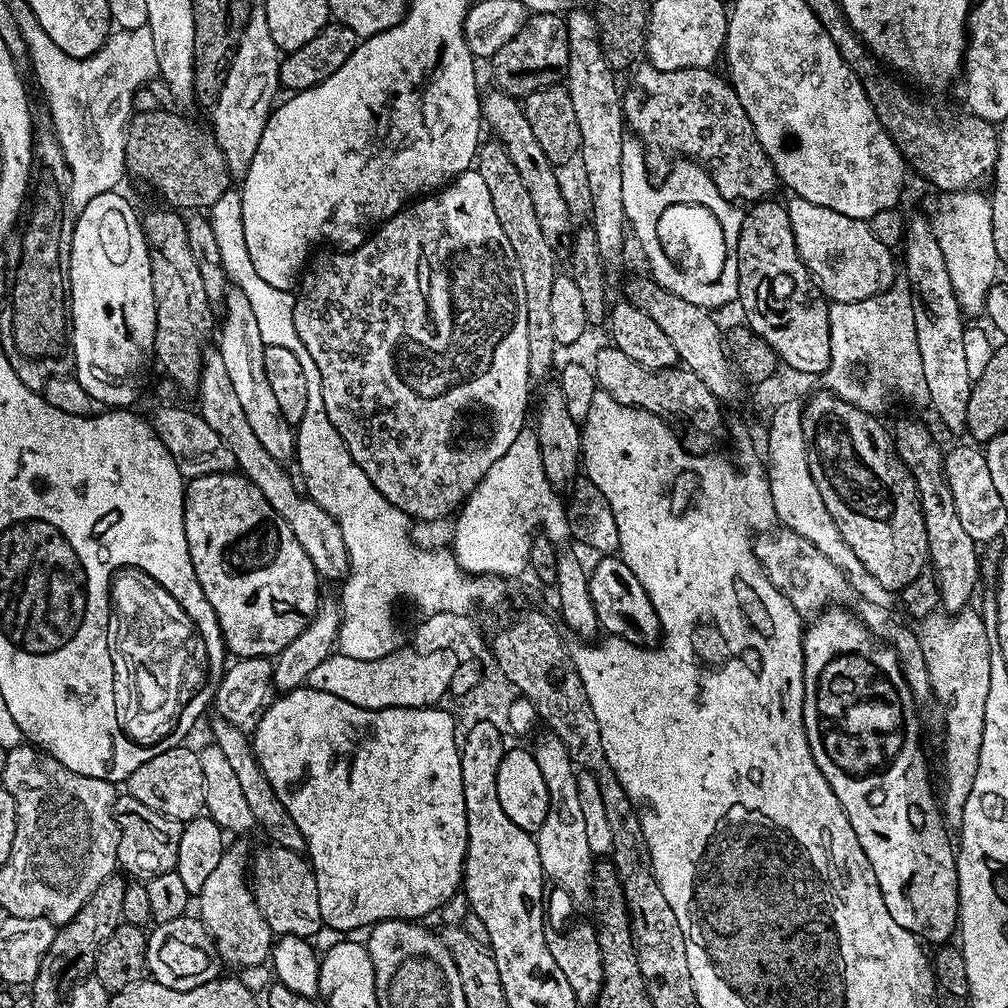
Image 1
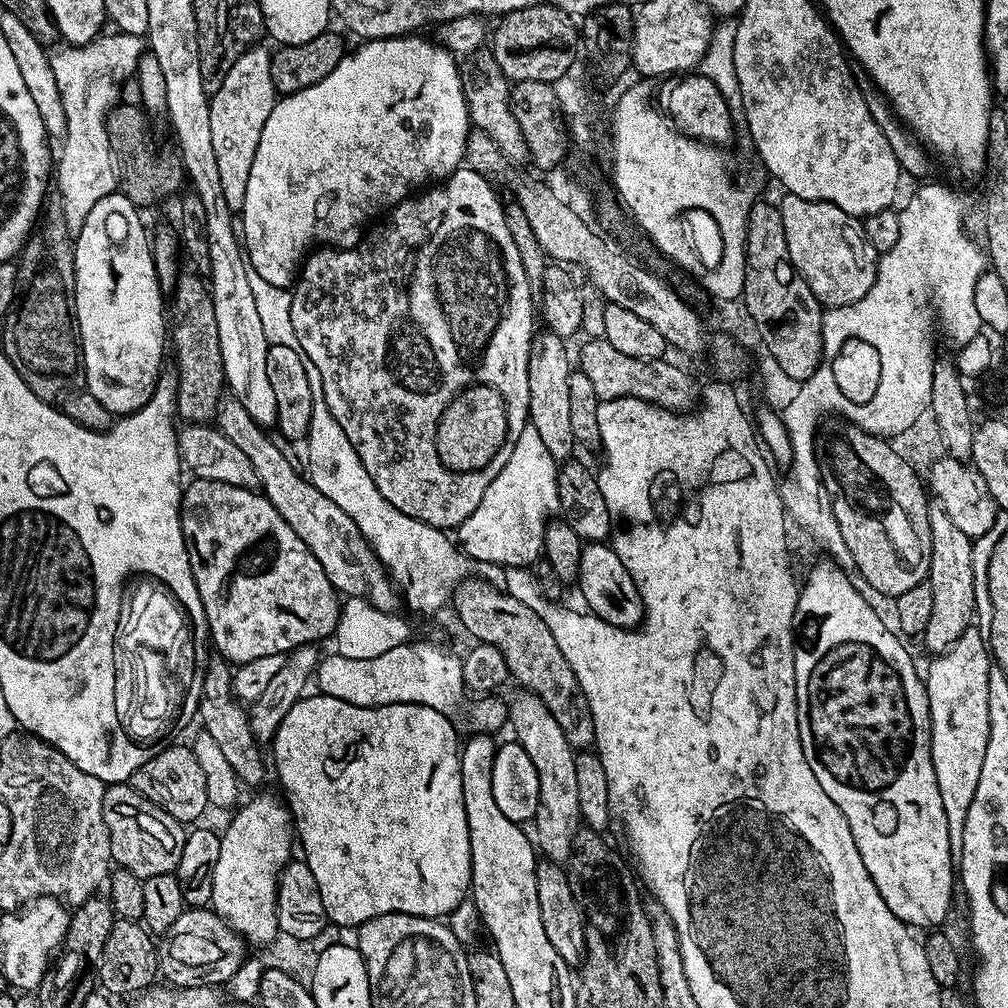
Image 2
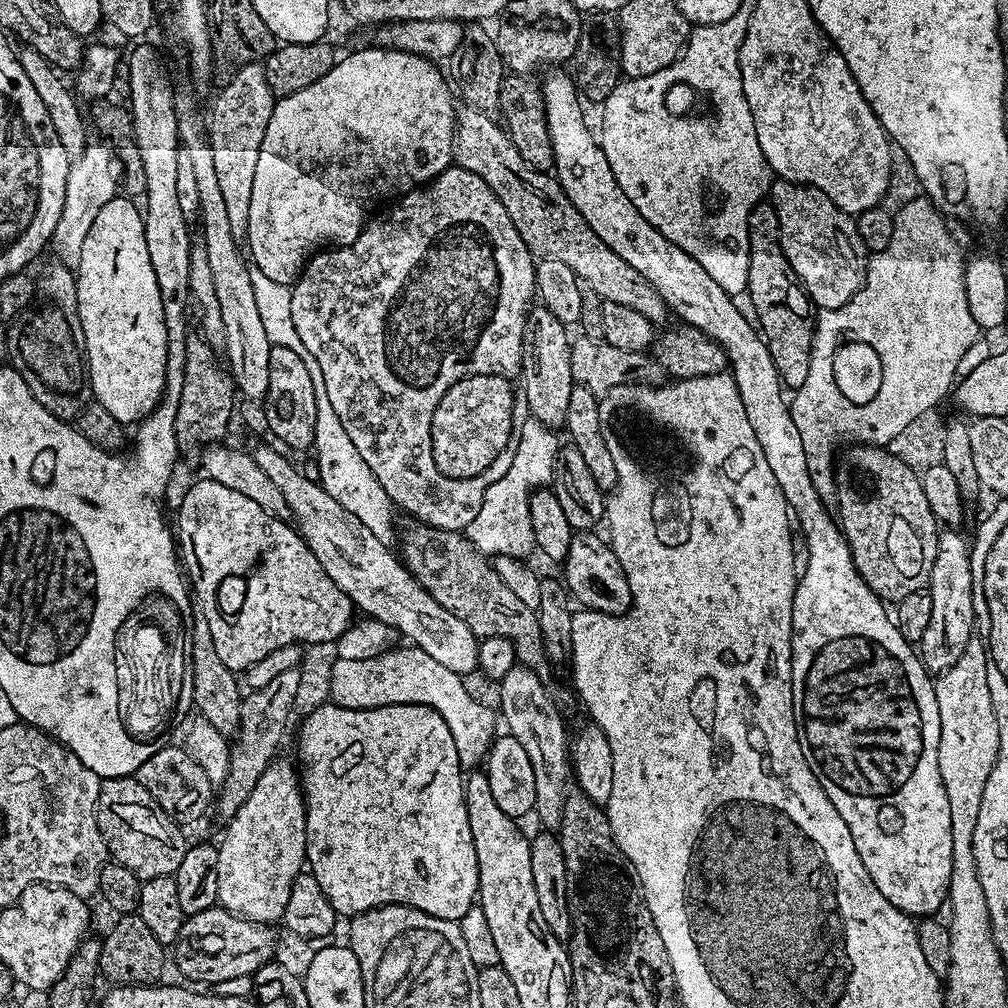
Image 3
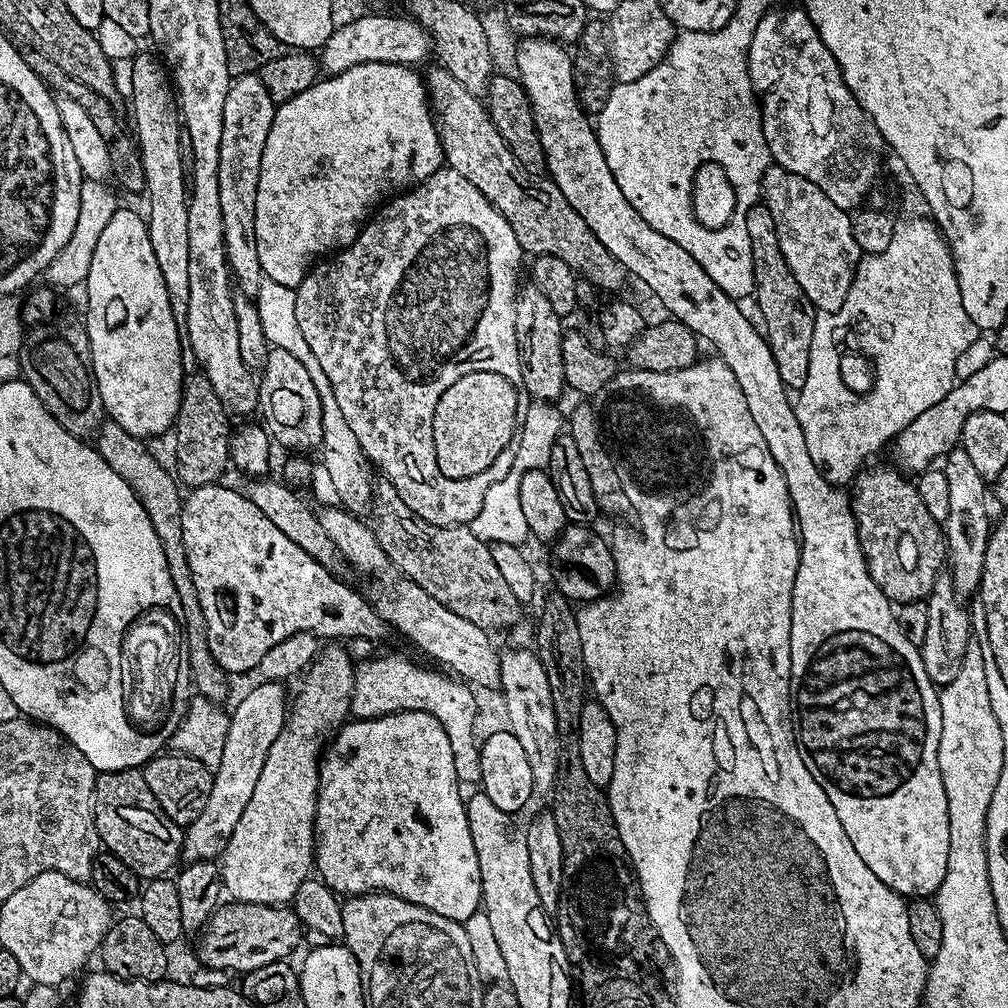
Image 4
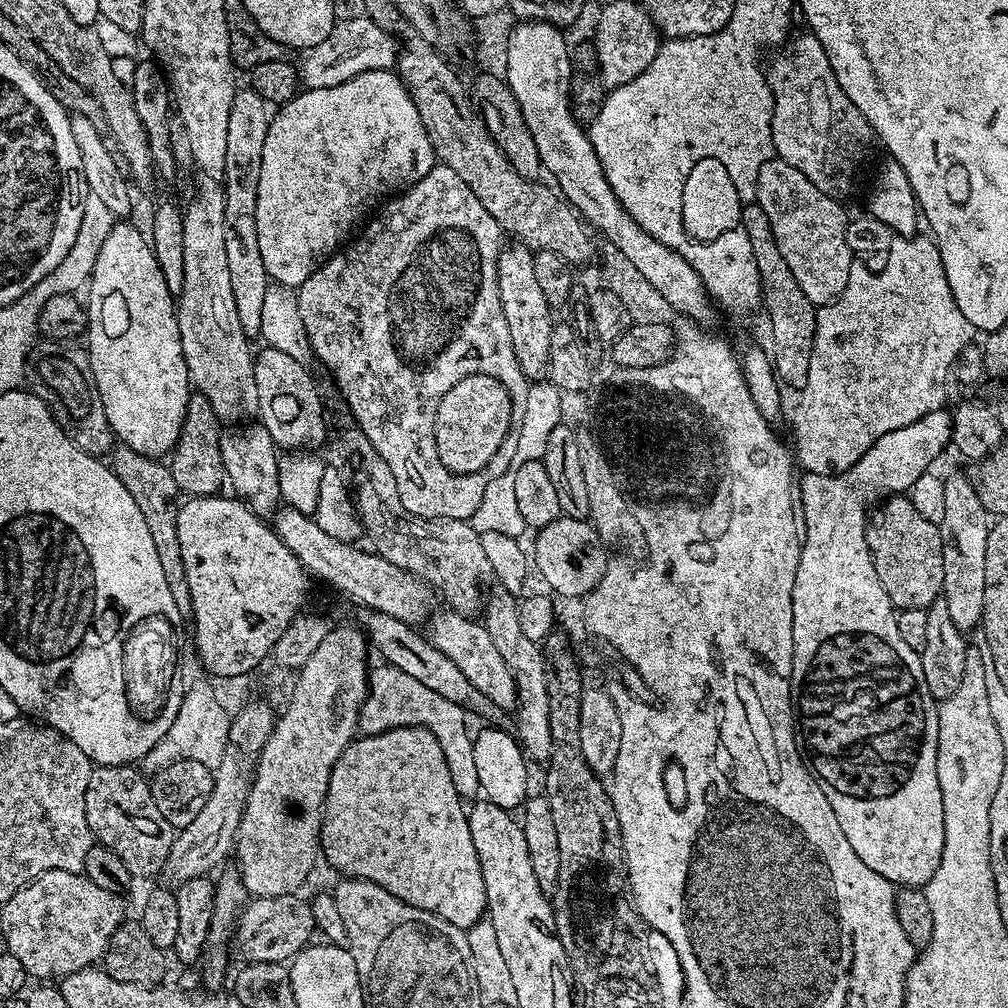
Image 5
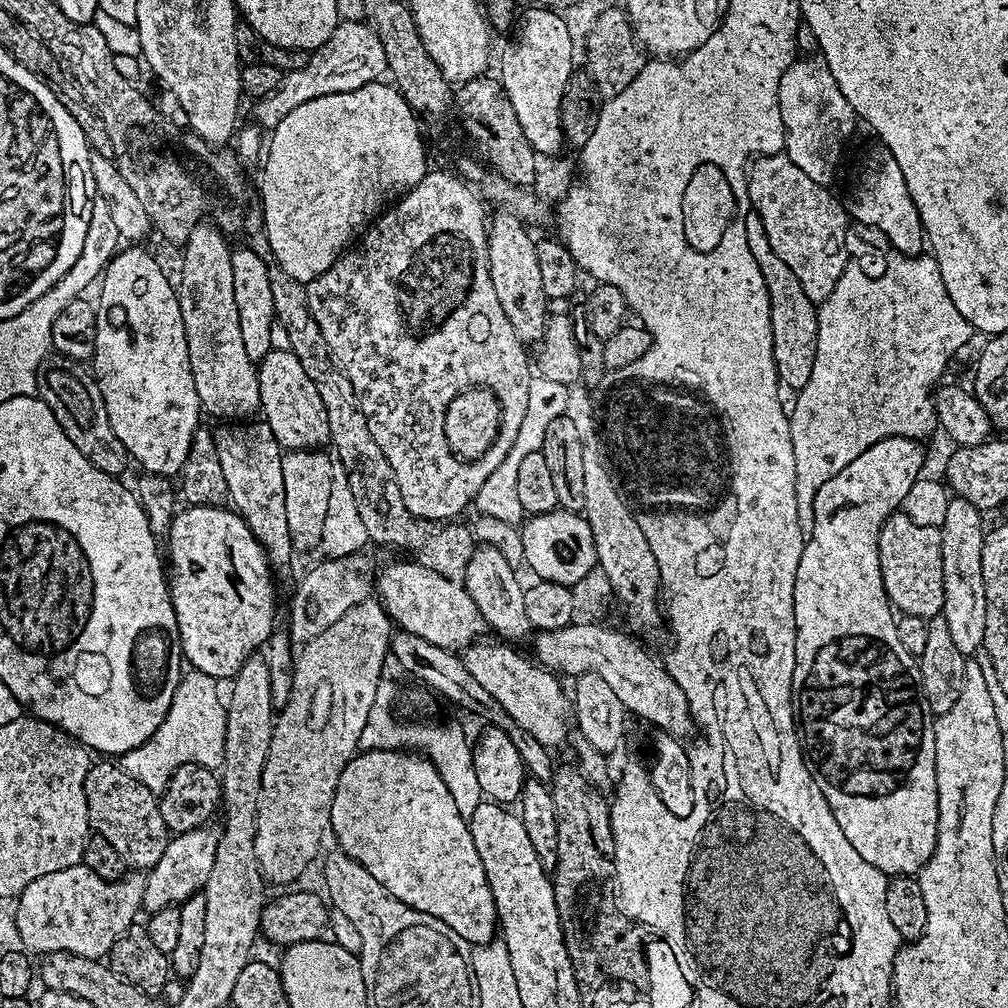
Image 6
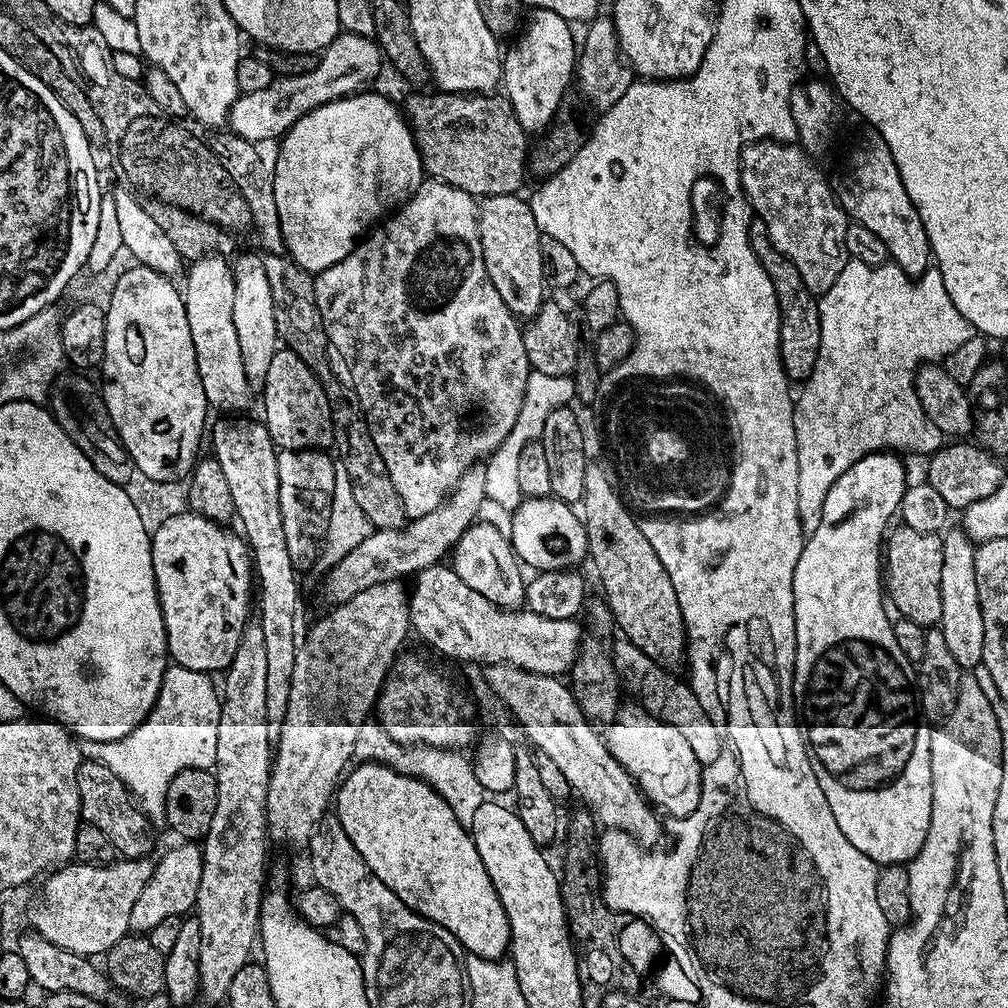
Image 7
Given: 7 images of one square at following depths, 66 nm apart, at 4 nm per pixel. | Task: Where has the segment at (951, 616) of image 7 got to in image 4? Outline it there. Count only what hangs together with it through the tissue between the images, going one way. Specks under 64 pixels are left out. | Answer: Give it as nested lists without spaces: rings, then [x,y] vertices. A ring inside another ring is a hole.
[[[955,447],[943,457],[942,470],[946,474],[946,487],[950,489],[950,510],[942,522],[946,545],[946,568],[961,597],[975,593],[980,587],[982,566],[986,562],[986,546],[990,535],[990,521],[982,504],[986,482],[970,462],[970,454],[962,447]]]

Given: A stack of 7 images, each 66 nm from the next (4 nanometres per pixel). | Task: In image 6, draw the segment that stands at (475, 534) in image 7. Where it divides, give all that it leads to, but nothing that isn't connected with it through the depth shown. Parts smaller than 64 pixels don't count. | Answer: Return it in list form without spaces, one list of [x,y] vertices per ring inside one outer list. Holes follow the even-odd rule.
[[[481,543],[472,552],[470,562],[466,566],[462,577],[464,589],[474,598],[478,610],[484,618],[485,625],[497,632],[497,637],[508,642],[517,642],[530,632],[530,625],[527,620],[523,594],[525,585],[520,585],[520,580],[516,577],[516,572],[512,569],[510,561],[504,557],[504,552],[500,548],[495,548],[492,544]]]

